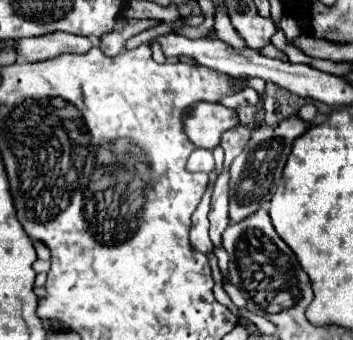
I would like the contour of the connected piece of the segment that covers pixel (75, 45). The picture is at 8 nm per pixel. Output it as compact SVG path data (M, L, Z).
M50 33L42 37L30 37L16 41L16 51L20 59L26 61L46 61L64 53L86 53L92 47L92 39L70 33Z

